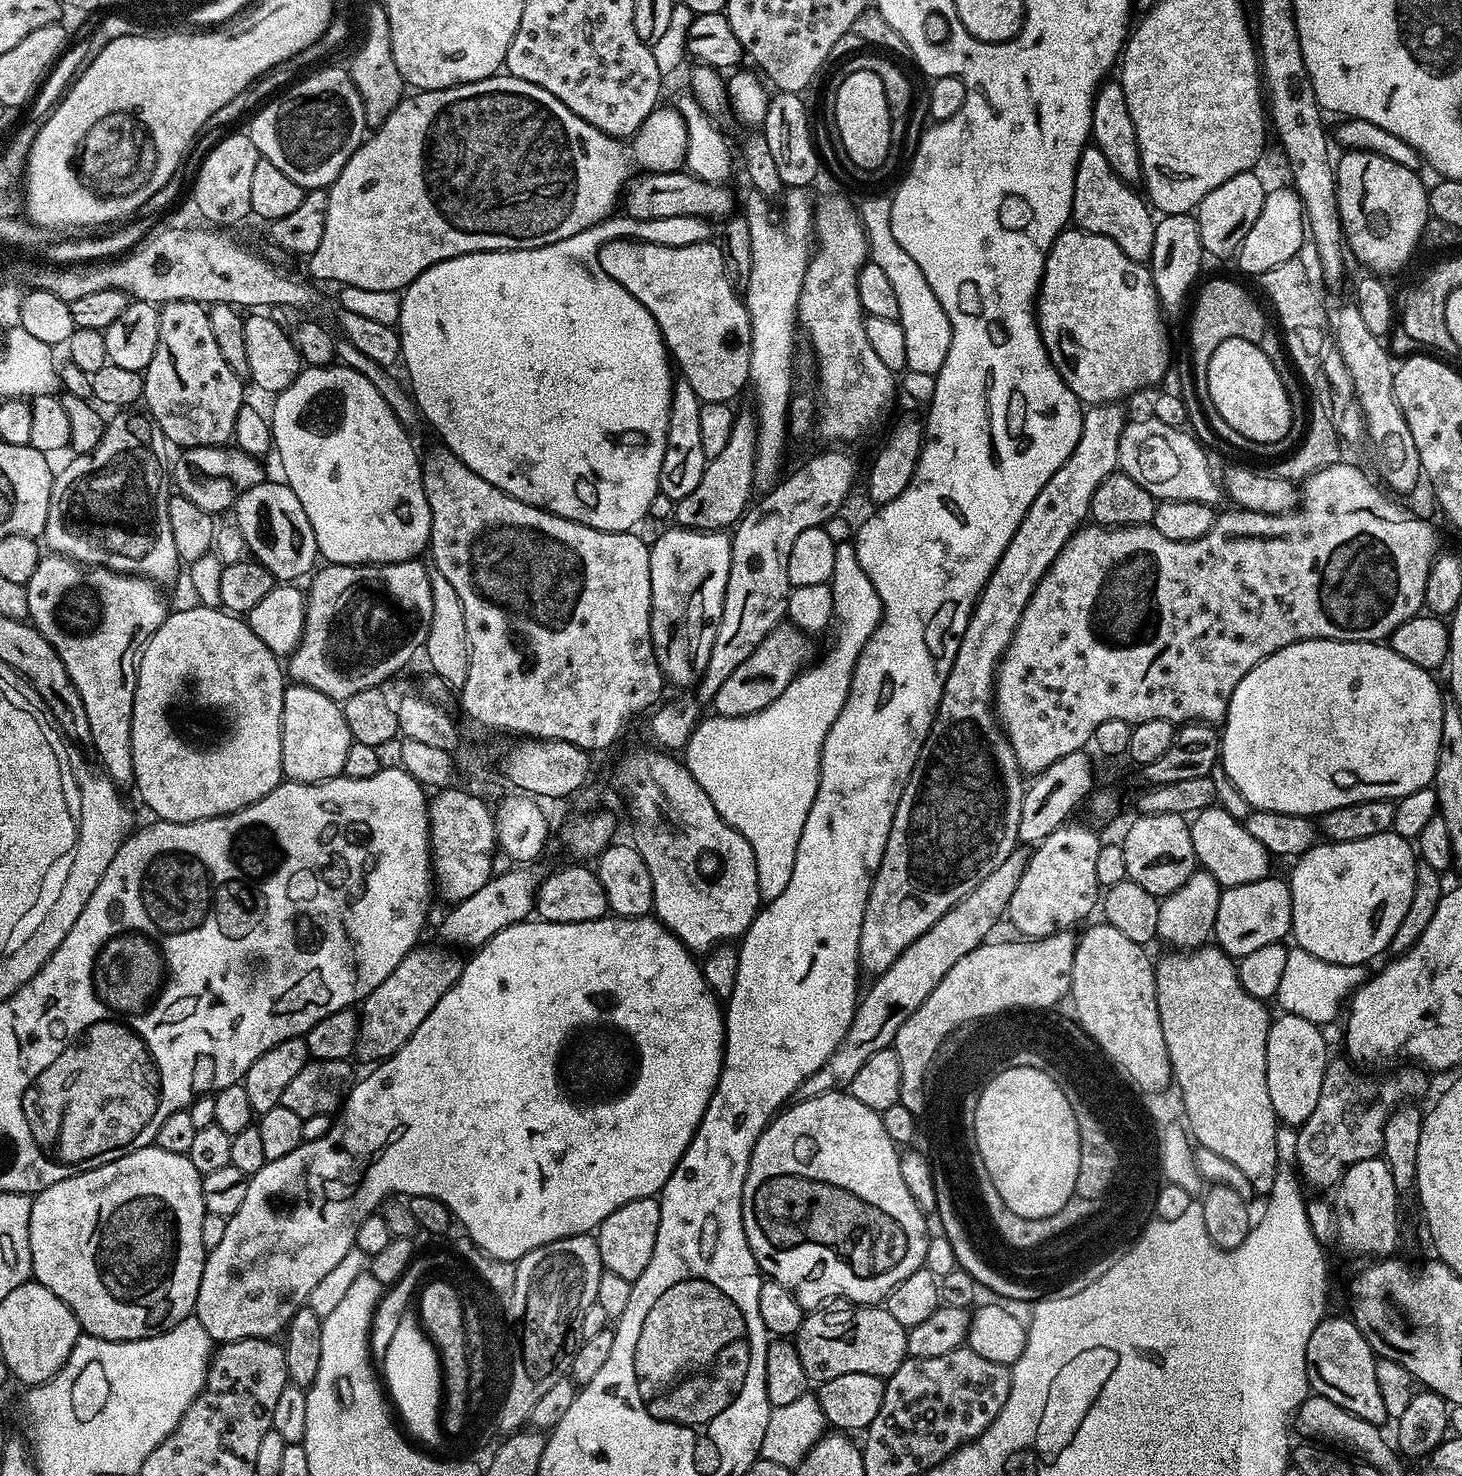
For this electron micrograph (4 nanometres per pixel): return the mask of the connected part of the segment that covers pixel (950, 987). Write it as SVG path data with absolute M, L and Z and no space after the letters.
M1065 930L1055 932L1053 936L1015 938L1004 940L1001 944L985 942L950 966L942 982L930 990L926 1002L922 1002L922 1006L918 1006L918 1010L914 1010L914 1014L898 1026L894 1047L898 1054L898 1066L902 1066L899 1103L906 1106L906 1110L923 1113L923 1079L943 1040L956 1027L971 1020L999 1017L1013 1010L1044 1010L1042 1008L1048 1008L1069 995L1078 943L1077 937L1072 934Z

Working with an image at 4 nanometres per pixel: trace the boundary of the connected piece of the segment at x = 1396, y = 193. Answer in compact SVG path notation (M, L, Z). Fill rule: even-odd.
M1348 150L1343 153L1336 165L1336 193L1338 194L1338 210L1340 221L1344 227L1344 235L1349 251L1356 256L1357 265L1365 266L1376 274L1384 272L1400 272L1412 260L1416 248L1421 247L1423 228L1430 213L1428 210L1428 188L1419 179L1417 173L1406 166L1398 166L1398 162L1390 162L1377 152L1357 152Z

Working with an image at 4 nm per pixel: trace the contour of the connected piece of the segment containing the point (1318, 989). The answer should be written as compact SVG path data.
M1292 946L1286 954L1286 967L1282 969L1282 982L1278 982L1278 990L1274 997L1280 1003L1281 1013L1306 1018L1306 1022L1314 1022L1327 1026L1336 1015L1341 1015L1351 995L1368 979L1369 969L1362 964L1335 964L1322 958L1314 958L1306 950Z

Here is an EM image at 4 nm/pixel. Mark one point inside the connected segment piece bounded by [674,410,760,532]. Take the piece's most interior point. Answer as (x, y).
(717, 503)

